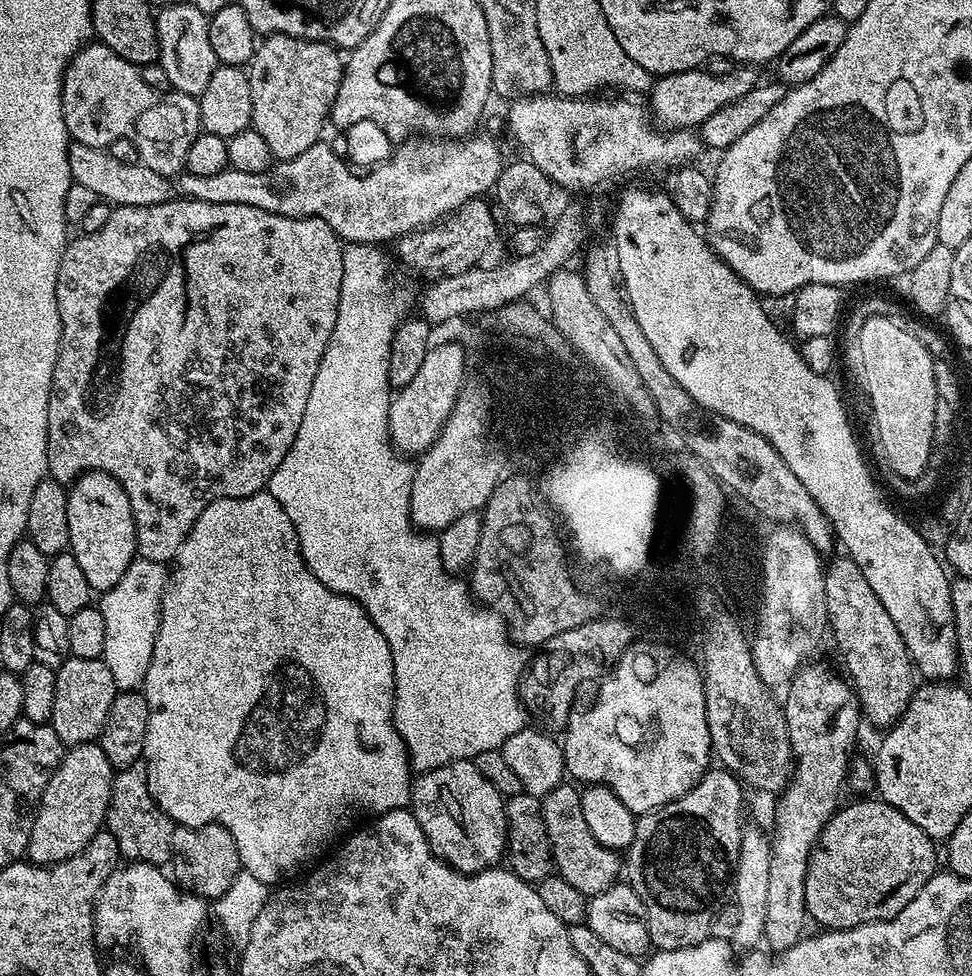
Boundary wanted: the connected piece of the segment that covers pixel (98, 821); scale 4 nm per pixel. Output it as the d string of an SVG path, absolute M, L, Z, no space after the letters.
M99 743L74 744L50 778L36 807L28 839L27 859L41 866L57 864L78 854L105 827L114 769Z

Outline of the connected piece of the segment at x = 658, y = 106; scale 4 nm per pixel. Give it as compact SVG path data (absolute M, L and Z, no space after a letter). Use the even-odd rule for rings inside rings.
M736 66L724 76L715 76L706 70L693 70L672 72L669 76L659 77L650 92L651 115L655 123L664 130L695 129L704 124L715 111L722 110L754 88L758 84L756 72L757 69L752 66Z

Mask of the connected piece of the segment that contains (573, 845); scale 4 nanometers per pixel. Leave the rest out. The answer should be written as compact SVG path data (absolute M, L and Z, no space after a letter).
M561 782L557 788L542 797L542 803L542 818L546 822L546 834L552 847L552 863L558 875L566 878L566 882L570 882L585 898L591 898L617 883L622 876L621 853L602 846L596 841L594 834L590 834L590 826L586 826L586 818L582 818L577 785Z

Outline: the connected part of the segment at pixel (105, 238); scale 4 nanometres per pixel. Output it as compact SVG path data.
M173 198L154 206L113 207L102 230L84 232L69 243L58 270L60 353L54 366L48 403L48 476L61 482L71 482L86 472L105 472L113 476L126 490L126 498L130 498L139 559L163 565L175 561L186 534L208 504L226 496L242 498L261 491L282 458L286 458L298 434L298 426L302 426L310 386L314 374L318 374L322 354L338 318L344 249L342 240L322 218L284 217L268 212L267 207L259 203L215 204Z

